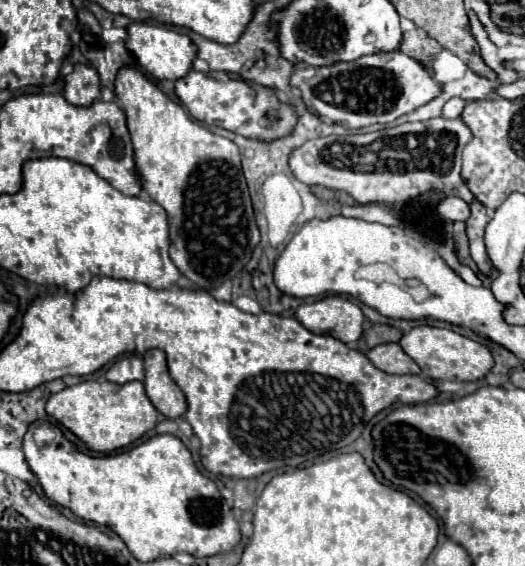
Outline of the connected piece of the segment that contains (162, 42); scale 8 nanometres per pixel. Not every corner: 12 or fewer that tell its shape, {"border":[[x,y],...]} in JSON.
{"border":[[132,22],[126,48],[156,80],[184,78],[196,56],[186,34]]}

